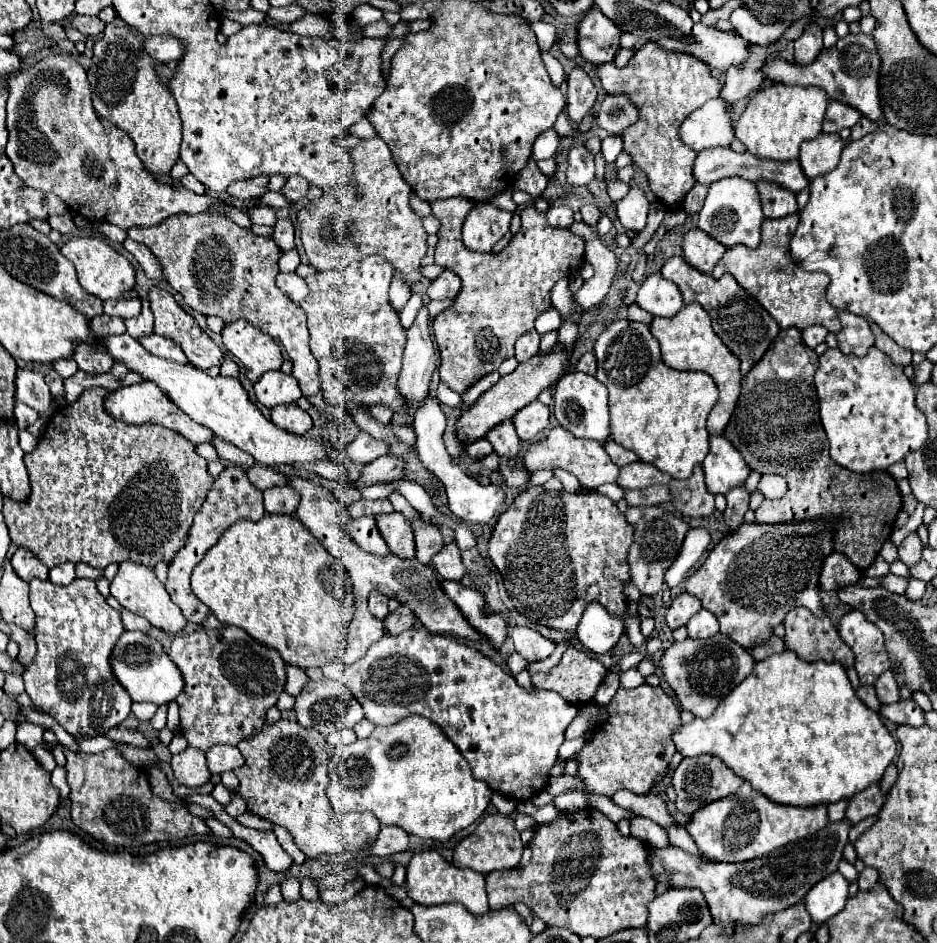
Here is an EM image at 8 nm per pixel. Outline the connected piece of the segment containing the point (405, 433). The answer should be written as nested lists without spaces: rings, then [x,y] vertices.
[[[391,423],[391,429],[393,429],[393,433],[407,445],[407,447],[411,447],[415,453],[417,453],[417,449],[415,449],[415,429],[413,427],[409,427],[409,425],[401,425],[401,423]]]

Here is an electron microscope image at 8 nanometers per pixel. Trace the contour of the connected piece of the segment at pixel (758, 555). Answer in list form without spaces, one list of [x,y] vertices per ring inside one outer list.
[[[829,517],[795,523],[743,523],[713,547],[705,563],[685,581],[685,589],[719,619],[721,633],[753,649],[767,641],[785,615],[799,605],[817,617],[825,615],[819,575],[825,557],[833,553],[833,535]]]

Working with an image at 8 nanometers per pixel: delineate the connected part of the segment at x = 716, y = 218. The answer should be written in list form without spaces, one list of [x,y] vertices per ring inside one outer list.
[[[725,177],[721,181],[715,181],[709,187],[709,193],[705,197],[705,205],[699,211],[699,229],[723,243],[725,247],[733,247],[737,243],[747,247],[757,247],[761,237],[761,223],[763,223],[763,211],[761,211],[761,199],[755,183],[749,183],[741,177]]]

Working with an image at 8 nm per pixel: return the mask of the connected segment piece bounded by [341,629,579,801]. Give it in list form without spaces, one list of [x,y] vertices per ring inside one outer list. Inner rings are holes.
[[[409,629],[395,637],[381,637],[369,647],[365,657],[345,667],[341,683],[355,695],[365,711],[365,717],[373,725],[393,725],[409,715],[421,715],[437,723],[467,759],[473,777],[485,781],[495,793],[507,795],[515,801],[531,799],[545,789],[551,769],[557,763],[557,749],[565,739],[565,729],[579,713],[577,707],[569,705],[561,695],[543,689],[525,691],[517,685],[509,671],[495,665],[477,649],[457,643],[453,637],[433,635],[427,629]],[[451,705],[461,711],[461,729],[449,723],[447,709]]]

